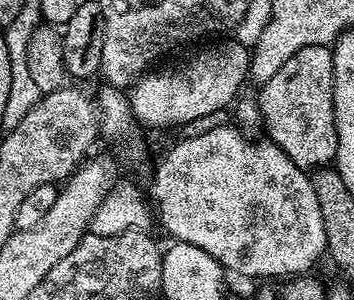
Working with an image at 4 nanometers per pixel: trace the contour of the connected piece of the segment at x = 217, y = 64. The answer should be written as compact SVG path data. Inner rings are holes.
M224 40L213 41L216 42L213 46L198 51L181 66L161 65L143 74L128 94L137 122L144 126L184 126L208 118L227 106L229 109L241 93L240 85L248 78L250 50L235 40L220 41Z

